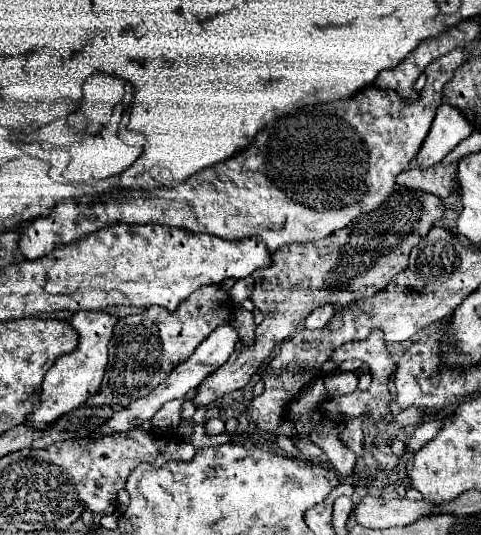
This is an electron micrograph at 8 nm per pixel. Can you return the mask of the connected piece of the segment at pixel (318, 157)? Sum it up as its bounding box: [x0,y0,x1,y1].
[19,49,465,259]

